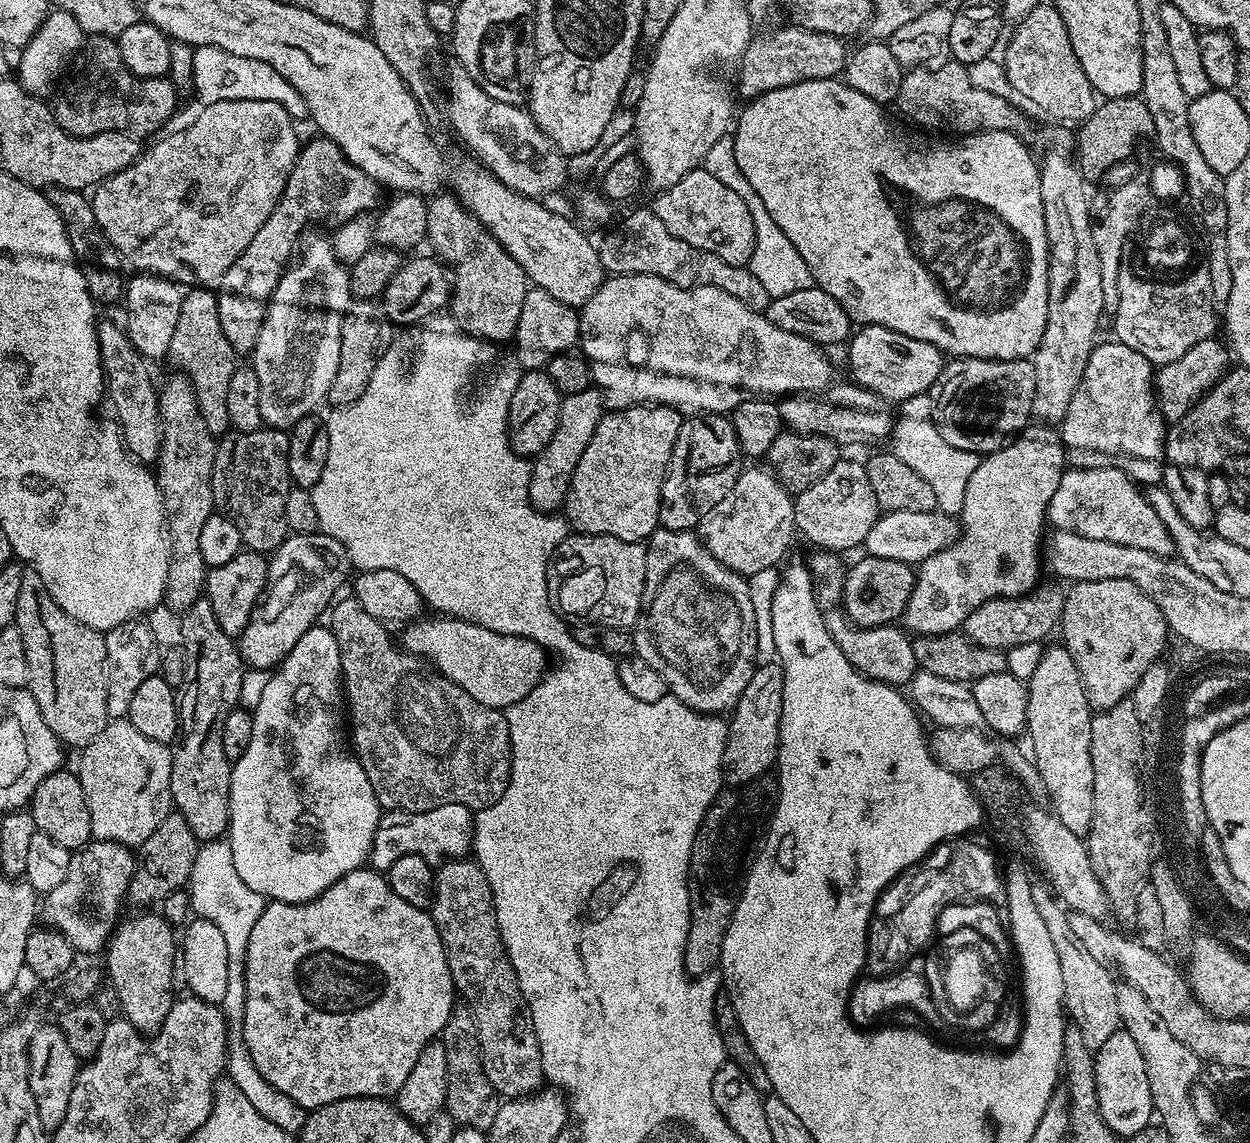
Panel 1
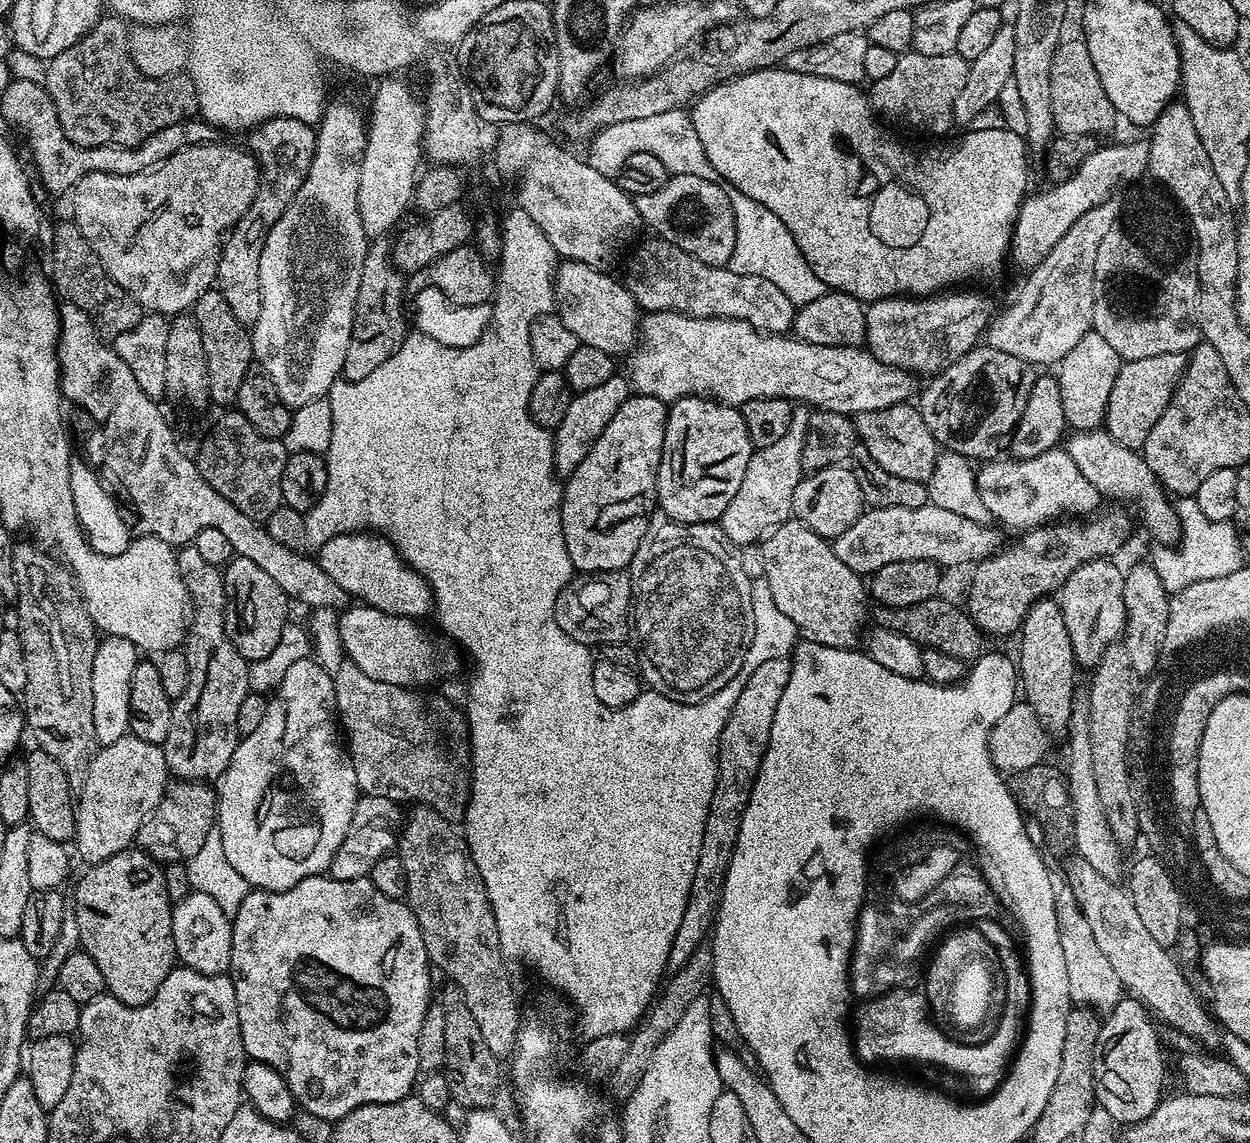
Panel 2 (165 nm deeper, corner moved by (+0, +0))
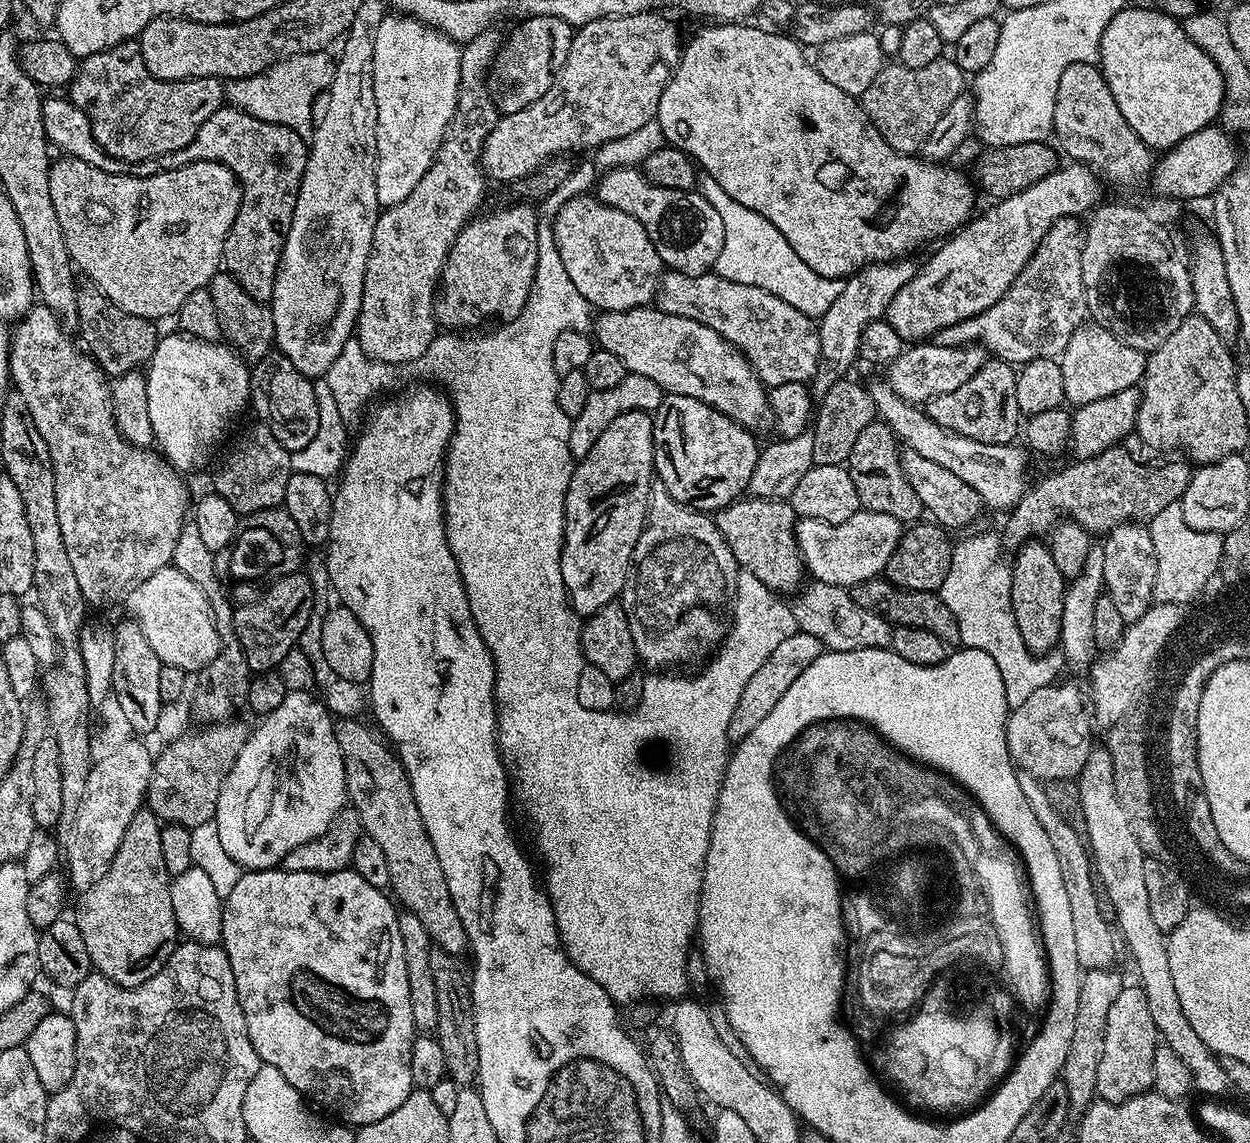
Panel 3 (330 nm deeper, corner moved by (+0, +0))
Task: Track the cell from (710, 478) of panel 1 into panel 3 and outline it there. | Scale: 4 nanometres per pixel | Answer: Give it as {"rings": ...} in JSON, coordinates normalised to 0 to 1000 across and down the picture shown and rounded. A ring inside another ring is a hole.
{"rings":[[[538,343],[532,345],[525,356],[522,372],[523,413],[542,440],[572,450],[596,433],[609,393],[599,375],[558,348]]]}

